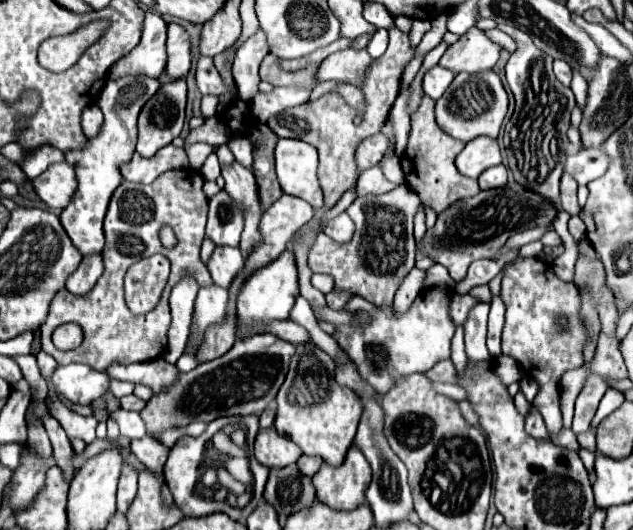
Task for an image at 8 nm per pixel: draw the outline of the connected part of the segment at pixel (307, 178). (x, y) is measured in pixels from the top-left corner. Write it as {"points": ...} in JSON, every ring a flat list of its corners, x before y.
{"points":[[280,139,276,145,276,173,284,193,308,201,314,209,322,207,322,191,316,179,318,153,312,145,298,139]]}

